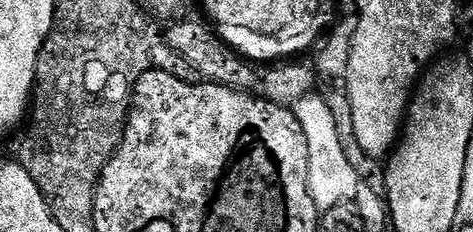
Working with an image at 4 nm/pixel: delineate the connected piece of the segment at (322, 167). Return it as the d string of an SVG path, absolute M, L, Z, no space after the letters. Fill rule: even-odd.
M311 95L295 103L292 110L302 125L306 134L308 151L308 188L319 212L338 205L341 201L355 199L357 189L361 187L360 178L357 177L350 161L347 160L339 144L338 127L331 116L330 107L326 105L323 96Z

